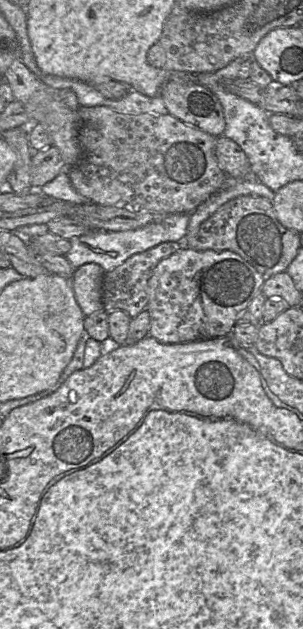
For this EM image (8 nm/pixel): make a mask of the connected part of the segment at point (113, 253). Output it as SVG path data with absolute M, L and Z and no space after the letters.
M174 213L163 216L162 219L134 230L108 232L93 230L85 235L72 237L71 249L65 255L71 265L77 269L88 263L98 264L105 272L110 272L124 263L134 254L144 252L163 242L182 243L188 232L190 213Z

